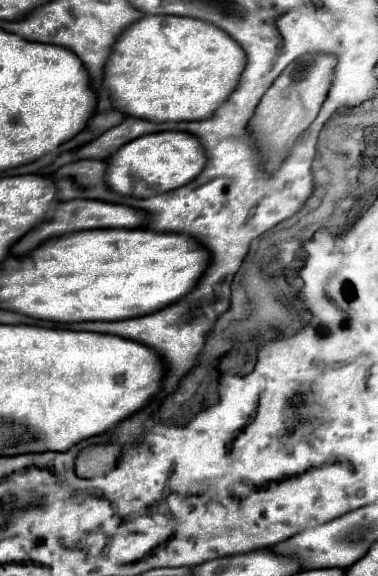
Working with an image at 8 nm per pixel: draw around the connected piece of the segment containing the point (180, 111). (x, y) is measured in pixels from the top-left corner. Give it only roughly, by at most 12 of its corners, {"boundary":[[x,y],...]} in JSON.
{"boundary":[[143,16],[103,86],[151,122],[213,116],[245,52],[197,18]]}

